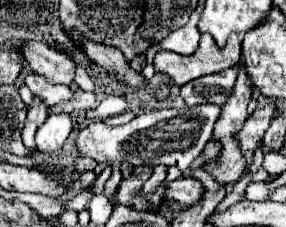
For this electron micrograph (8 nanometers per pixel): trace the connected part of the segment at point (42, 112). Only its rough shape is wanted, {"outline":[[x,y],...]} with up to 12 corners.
{"outline":[[34,96],[22,130],[24,146],[34,148],[34,134],[48,118],[48,106]]}

